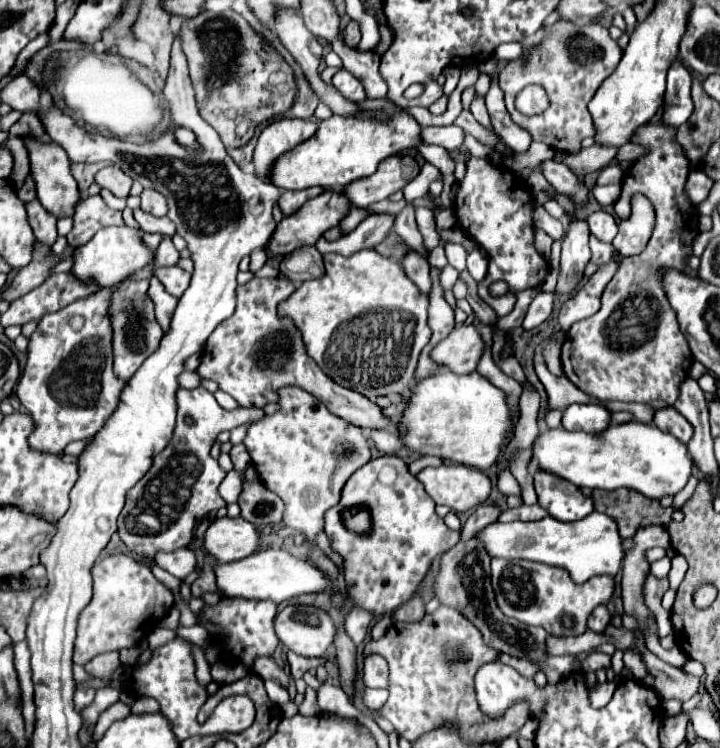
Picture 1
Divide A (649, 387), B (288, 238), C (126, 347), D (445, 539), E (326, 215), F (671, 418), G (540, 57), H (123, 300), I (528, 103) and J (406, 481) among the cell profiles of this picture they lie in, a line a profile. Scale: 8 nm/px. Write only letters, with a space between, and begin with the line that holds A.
A
B E
C H
D J
F
G
I

